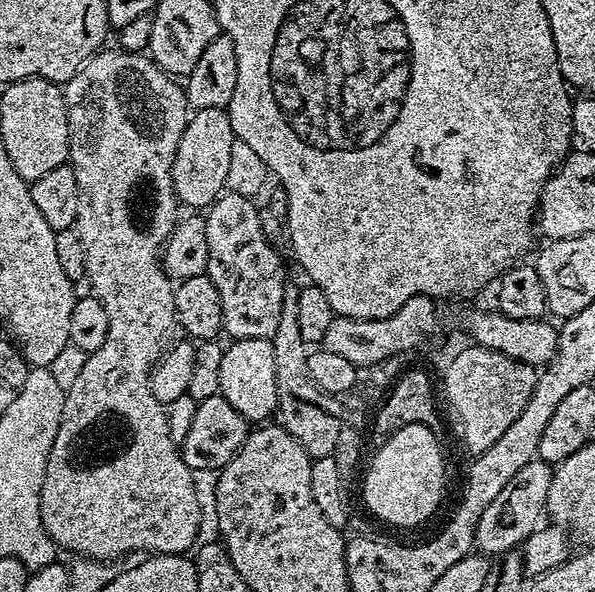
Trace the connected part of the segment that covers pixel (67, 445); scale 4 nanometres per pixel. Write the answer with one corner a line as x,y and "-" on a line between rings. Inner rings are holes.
102,49
98,51
92,59
87,60
87,62
77,70
75,77
71,77
69,82
64,84
63,87
65,92
67,121
69,122
69,157
67,163
68,166
73,168
75,181
79,185
79,213
77,214
75,230
79,237
79,241
83,241
83,249
87,249
87,269
85,270
85,273
88,282
93,282
93,287
91,287
92,294
96,295
97,300
103,305
103,309
107,309
107,341
103,341
103,345
99,345
99,349
88,352
87,365
83,365
83,370
79,372
79,378
75,381
75,385
71,385
71,389
65,392
65,404
63,405
63,417
61,418
61,424
59,425
59,433
55,433
55,441
51,445
51,453
47,457
45,476
43,477
43,485
41,486
41,520
47,529
47,533
51,536
53,542
57,544
58,548
60,548
62,552
74,551
72,553
74,556
83,559
121,561
124,560
124,555
129,555
132,551
145,551
141,553
152,553
154,555
185,555
186,552
188,552
188,547
191,546
190,548
192,548
194,544
198,542
197,530
201,527
201,499
197,496
197,483
193,480
196,479
195,472
193,472
192,469
181,460
181,453
178,444
171,441
171,433
167,429
167,417
165,416
166,408
159,401
155,401
155,393
151,393
151,385
149,384
150,371
152,371
153,367
157,364
157,359
161,356
162,351
164,351
166,347
170,346
171,340
174,338
174,336
172,337
173,331
176,332
178,330
177,314
175,313
175,297
173,296
175,283
174,280
170,279
162,269
159,252
161,248
165,246
167,237
172,233
173,226
175,226
179,218
179,212
177,212
177,210
179,210
179,204
177,196
173,193
171,169
173,168
173,162
175,161
175,153
179,149
179,137
183,137
183,129
189,123
191,108
187,101
187,97
185,96
184,86
182,86
174,76
168,75
168,73
163,70
158,63
153,62
153,60
149,58
148,54
139,51
123,51
120,49
114,49
114,51
109,50
110,49

